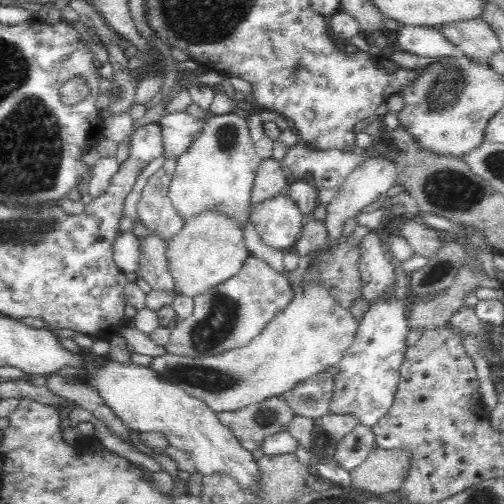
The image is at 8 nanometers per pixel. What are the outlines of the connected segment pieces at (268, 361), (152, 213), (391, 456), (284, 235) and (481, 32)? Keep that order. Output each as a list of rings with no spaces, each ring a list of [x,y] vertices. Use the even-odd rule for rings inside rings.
[[[303,285],[288,308],[247,346],[202,358],[165,353],[152,357],[148,368],[161,380],[206,403],[218,415],[281,396],[300,382],[337,366],[352,345],[358,326],[351,312],[341,308],[328,291],[318,285]]]
[[[168,156],[165,163],[147,181],[147,185],[141,192],[141,197],[137,202],[137,216],[142,219],[147,230],[157,232],[162,238],[170,240],[172,236],[178,234],[183,227],[182,217],[176,213],[169,197],[169,184],[172,180],[178,156]]]
[[[379,447],[372,450],[360,466],[349,472],[348,488],[366,491],[374,497],[398,491],[408,472],[408,454],[406,450],[383,450]]]
[[[282,194],[252,205],[250,220],[260,242],[282,252],[293,248],[306,223],[296,203]]]
[[[481,18],[441,26],[444,36],[461,50],[464,56],[487,62],[501,50],[501,42],[492,27]]]

